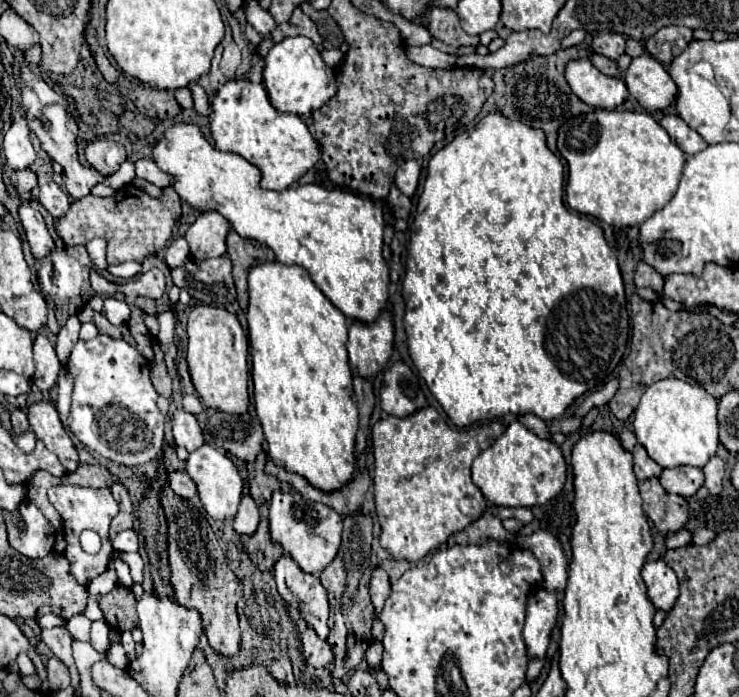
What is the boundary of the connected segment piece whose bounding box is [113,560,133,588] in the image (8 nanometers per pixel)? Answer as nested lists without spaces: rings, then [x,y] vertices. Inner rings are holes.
[[[115,560],[115,562],[113,562],[113,566],[115,566],[115,570],[117,570],[119,584],[123,584],[125,588],[131,588],[131,586],[133,586],[133,580],[131,580],[131,574],[129,574],[129,568],[127,568],[127,564],[125,564],[125,562],[119,562],[119,560]]]

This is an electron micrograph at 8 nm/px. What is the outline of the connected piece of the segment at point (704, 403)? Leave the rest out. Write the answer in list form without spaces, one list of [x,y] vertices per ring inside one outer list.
[[[677,378],[659,380],[641,396],[641,402],[635,410],[633,428],[637,442],[661,468],[685,464],[703,468],[719,446],[717,400],[703,386],[691,386]]]

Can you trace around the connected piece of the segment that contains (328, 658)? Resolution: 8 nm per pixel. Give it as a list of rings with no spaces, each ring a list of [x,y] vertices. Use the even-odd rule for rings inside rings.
[[[307,628],[301,636],[301,652],[309,664],[315,668],[325,668],[333,662],[333,650],[331,646],[321,640],[313,628]]]

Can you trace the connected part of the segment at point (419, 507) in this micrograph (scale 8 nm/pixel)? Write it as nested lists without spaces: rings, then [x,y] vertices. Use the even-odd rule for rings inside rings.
[[[427,406],[409,418],[387,416],[373,426],[373,486],[375,486],[375,514],[381,524],[381,546],[395,558],[407,562],[423,560],[431,550],[437,550],[451,534],[469,526],[475,518],[485,512],[485,498],[481,490],[471,482],[471,462],[481,454],[481,446],[477,442],[477,432],[473,428],[455,428],[449,426],[441,414]],[[461,498],[475,498],[477,508],[475,514],[463,514],[459,508]]]

